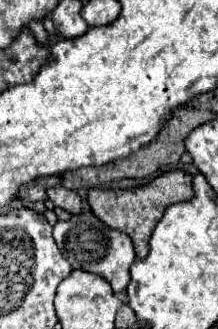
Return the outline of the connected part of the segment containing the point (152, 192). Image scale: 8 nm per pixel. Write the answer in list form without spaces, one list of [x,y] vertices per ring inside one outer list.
[[[168,171],[156,177],[154,181],[134,187],[134,189],[90,189],[88,191],[88,203],[92,207],[92,213],[104,221],[112,229],[120,229],[130,235],[138,259],[144,259],[148,255],[148,243],[152,237],[154,227],[162,219],[162,213],[168,205],[190,199],[192,197],[192,175],[186,171]]]

